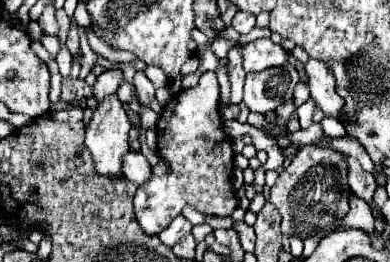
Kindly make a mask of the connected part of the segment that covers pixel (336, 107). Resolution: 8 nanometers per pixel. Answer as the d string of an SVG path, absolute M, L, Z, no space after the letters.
M309 58L305 72L309 78L311 98L325 112L325 116L337 118L339 122L355 122L357 120L355 116L347 116L343 112L343 98L335 92L335 78L327 70L327 66L323 66L323 62L315 62L315 58Z

